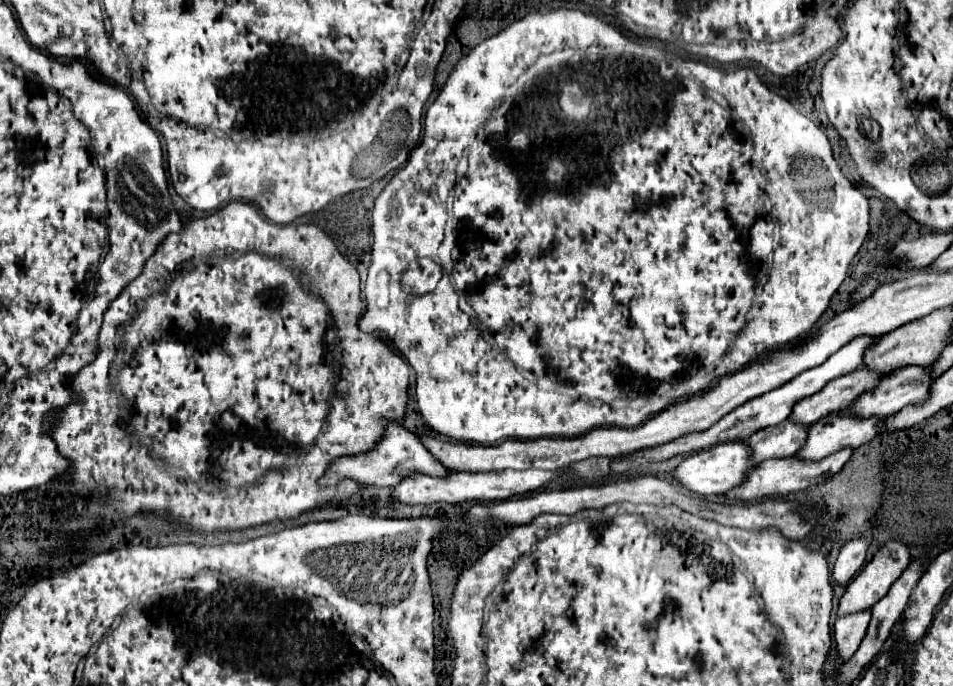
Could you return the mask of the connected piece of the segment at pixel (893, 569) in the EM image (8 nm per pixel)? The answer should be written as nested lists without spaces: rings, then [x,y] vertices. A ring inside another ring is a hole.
[[[888,541],[874,557],[872,561],[856,575],[856,579],[846,587],[846,593],[842,595],[840,599],[840,607],[838,607],[838,615],[846,615],[846,613],[858,613],[858,611],[864,611],[864,609],[870,609],[876,601],[880,601],[890,585],[900,577],[900,573],[908,567],[908,561],[910,561],[910,551],[908,551],[908,545],[900,543],[900,541]]]

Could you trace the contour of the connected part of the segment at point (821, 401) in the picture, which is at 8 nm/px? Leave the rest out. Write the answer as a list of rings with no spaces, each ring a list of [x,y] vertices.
[[[868,367],[848,373],[846,377],[838,377],[830,381],[830,385],[824,385],[822,391],[798,401],[792,409],[790,419],[796,423],[812,425],[830,413],[846,409],[846,405],[850,405],[854,397],[860,397],[862,389],[870,389],[870,385],[878,381],[878,377],[886,377],[886,373],[878,373]]]

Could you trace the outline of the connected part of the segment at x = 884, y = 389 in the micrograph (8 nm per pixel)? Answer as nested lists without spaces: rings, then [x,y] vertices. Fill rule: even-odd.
[[[910,365],[882,379],[880,385],[874,391],[864,393],[850,407],[850,411],[858,417],[894,415],[898,409],[904,409],[906,405],[920,405],[926,397],[930,397],[932,383],[934,379],[930,377],[930,365]]]

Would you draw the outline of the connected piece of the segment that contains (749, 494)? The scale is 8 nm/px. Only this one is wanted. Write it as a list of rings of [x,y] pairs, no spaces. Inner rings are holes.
[[[840,449],[838,453],[832,453],[830,457],[824,457],[822,461],[798,461],[798,457],[794,457],[794,455],[782,457],[782,459],[764,461],[762,465],[758,465],[758,467],[746,477],[746,481],[744,481],[740,487],[728,491],[726,497],[730,497],[730,499],[740,499],[740,501],[756,501],[756,499],[764,499],[764,497],[778,497],[778,495],[784,497],[784,495],[802,491],[802,489],[814,485],[816,481],[838,473],[838,471],[846,465],[846,461],[852,457],[852,451],[854,451],[854,449]]]

